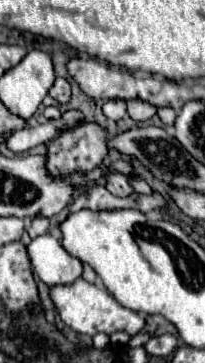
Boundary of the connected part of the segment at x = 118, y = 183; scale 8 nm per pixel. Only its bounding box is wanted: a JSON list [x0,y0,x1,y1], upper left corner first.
[105,174,133,198]

